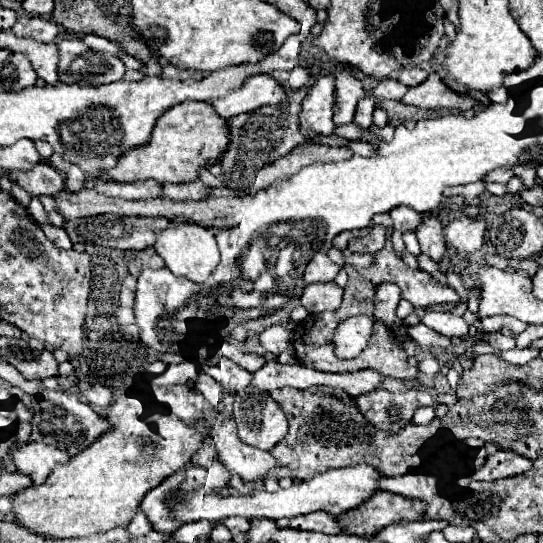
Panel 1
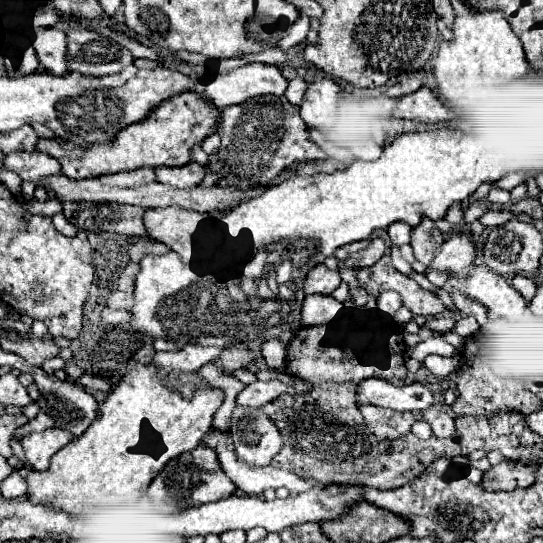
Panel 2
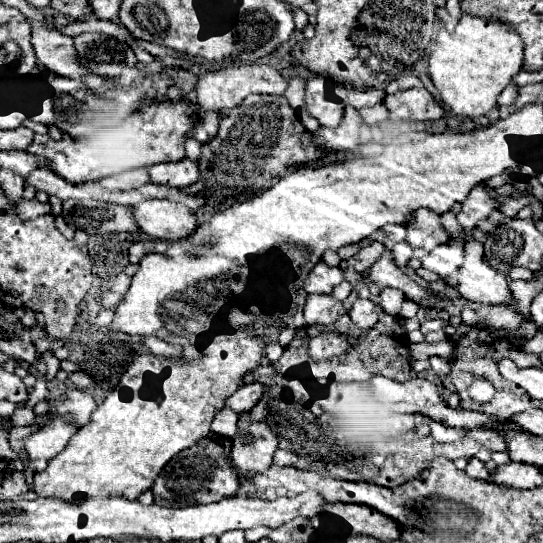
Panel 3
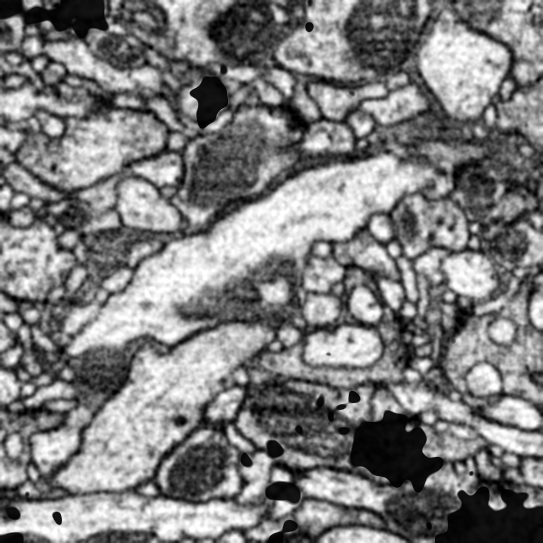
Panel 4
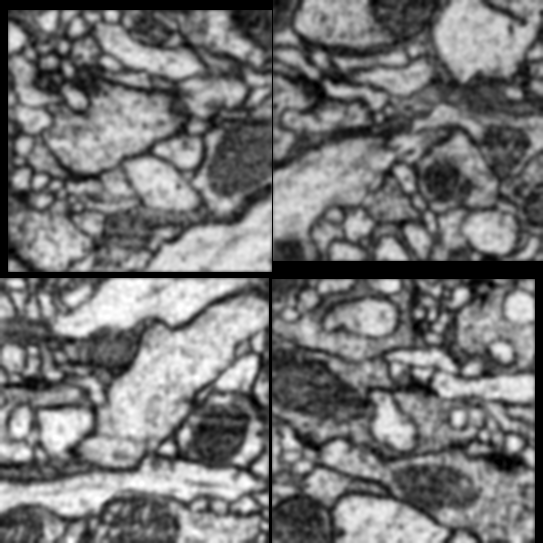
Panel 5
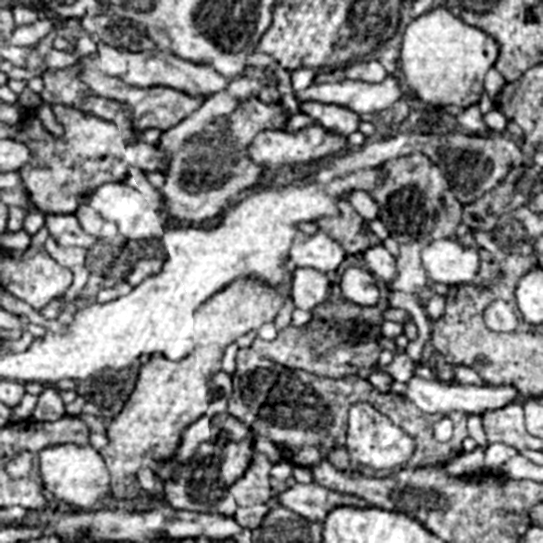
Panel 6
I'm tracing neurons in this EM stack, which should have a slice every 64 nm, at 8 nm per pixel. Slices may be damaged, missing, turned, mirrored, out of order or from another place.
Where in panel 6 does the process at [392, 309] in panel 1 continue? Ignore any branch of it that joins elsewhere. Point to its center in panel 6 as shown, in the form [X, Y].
[382, 263]

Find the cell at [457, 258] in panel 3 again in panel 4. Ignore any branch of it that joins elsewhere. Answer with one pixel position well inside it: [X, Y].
[429, 264]

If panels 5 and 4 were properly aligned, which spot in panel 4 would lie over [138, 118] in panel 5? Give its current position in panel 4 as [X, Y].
[112, 137]

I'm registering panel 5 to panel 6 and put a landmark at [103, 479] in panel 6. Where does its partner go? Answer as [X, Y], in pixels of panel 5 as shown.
[103, 443]

